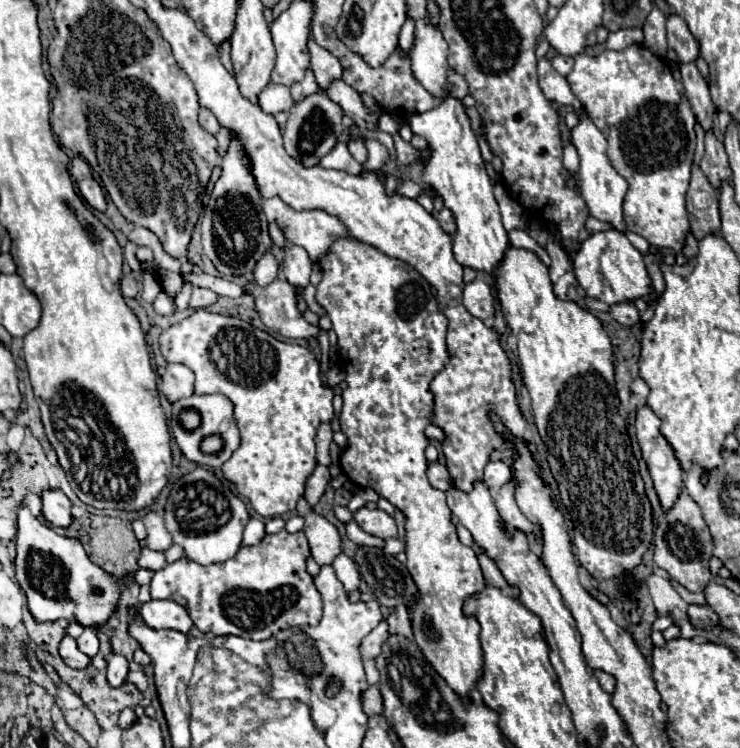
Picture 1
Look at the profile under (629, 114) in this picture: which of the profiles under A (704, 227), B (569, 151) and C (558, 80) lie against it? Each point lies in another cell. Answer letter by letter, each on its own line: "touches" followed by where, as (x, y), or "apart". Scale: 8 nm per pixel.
A: touches (684, 199)
B: apart
C: touches (575, 95)

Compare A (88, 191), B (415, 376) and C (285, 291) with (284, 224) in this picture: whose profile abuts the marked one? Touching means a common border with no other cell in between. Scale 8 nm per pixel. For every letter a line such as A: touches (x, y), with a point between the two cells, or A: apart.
A: apart
B: touches (329, 246)
C: apart

